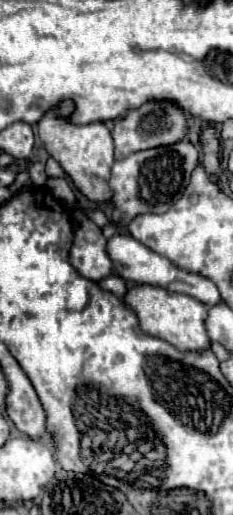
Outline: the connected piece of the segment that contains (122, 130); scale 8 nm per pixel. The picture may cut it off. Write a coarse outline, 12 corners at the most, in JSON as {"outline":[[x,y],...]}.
{"outline":[[149,101],[115,121],[115,155],[181,141],[185,113]]}

